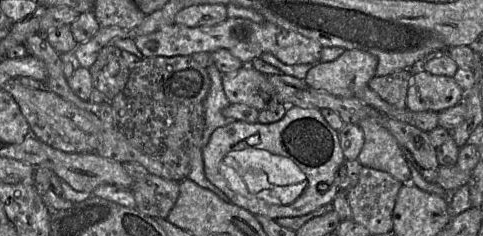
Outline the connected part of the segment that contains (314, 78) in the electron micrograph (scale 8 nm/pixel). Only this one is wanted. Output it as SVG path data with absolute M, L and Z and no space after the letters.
M346 50L341 56L331 62L318 62L306 74L304 80L315 90L326 92L342 98L357 97L357 93L368 86L376 75L378 60L367 52Z

